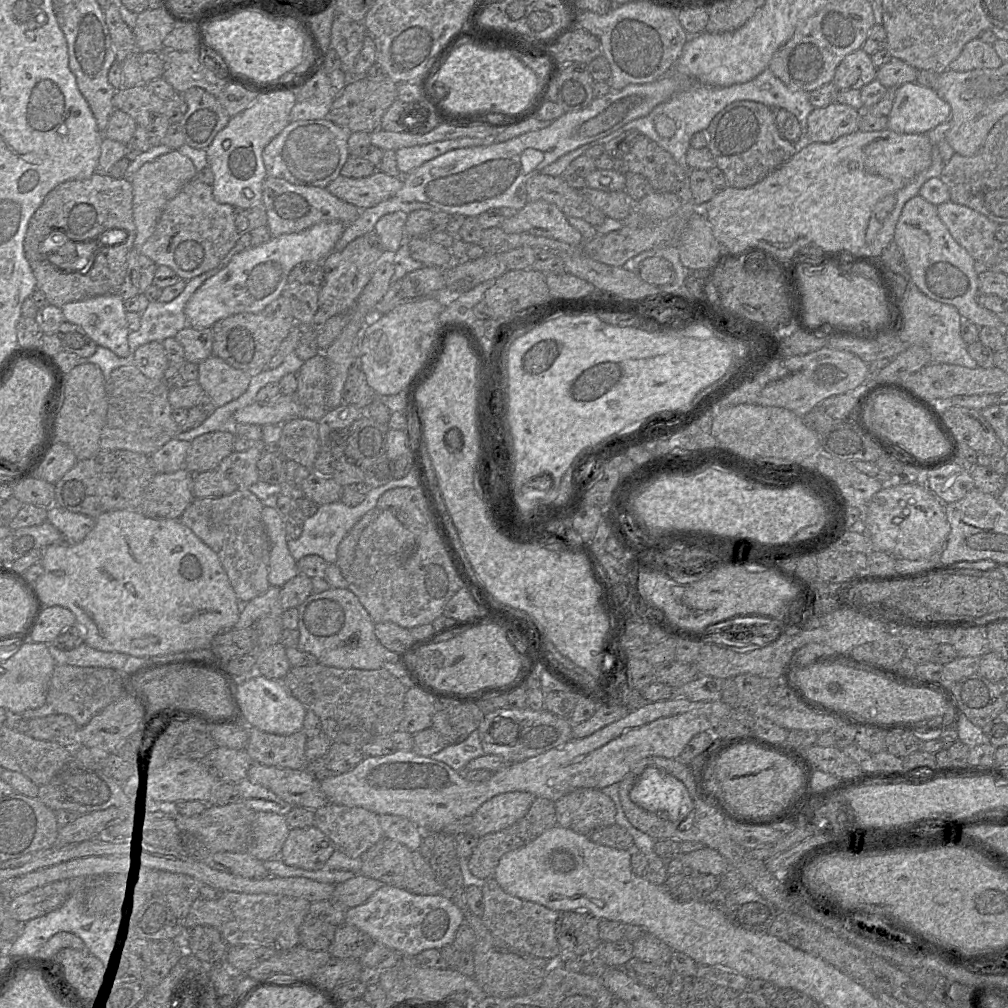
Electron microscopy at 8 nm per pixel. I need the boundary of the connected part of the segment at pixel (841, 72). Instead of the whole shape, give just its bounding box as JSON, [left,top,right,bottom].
[832,48,877,90]

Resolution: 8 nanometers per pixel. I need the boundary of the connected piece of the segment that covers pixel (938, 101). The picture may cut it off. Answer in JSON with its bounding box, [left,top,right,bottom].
[887,82,951,134]

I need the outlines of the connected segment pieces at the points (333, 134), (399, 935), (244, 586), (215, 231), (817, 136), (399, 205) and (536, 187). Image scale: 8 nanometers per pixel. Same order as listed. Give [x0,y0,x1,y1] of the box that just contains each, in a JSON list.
[[262,118,352,188],[345,885,466,957],[180,489,270,602],[139,179,238,281],[807,102,859,143],[334,197,436,251],[526,174,606,227]]

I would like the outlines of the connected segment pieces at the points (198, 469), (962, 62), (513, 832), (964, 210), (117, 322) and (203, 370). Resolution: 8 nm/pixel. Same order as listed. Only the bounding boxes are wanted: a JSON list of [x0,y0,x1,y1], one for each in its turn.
[[184,430,236,474],[949,38,1002,71],[468,798,556,879],[937,201,1001,269],[61,294,130,357],[198,355,252,407]]

